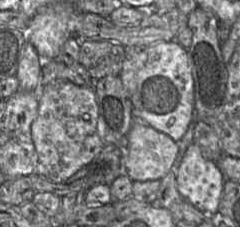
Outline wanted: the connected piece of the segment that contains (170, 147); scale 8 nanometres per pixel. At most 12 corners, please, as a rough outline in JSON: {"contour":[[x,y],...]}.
{"contour":[[134,117],[126,136],[126,175],[161,180],[179,147]]}

